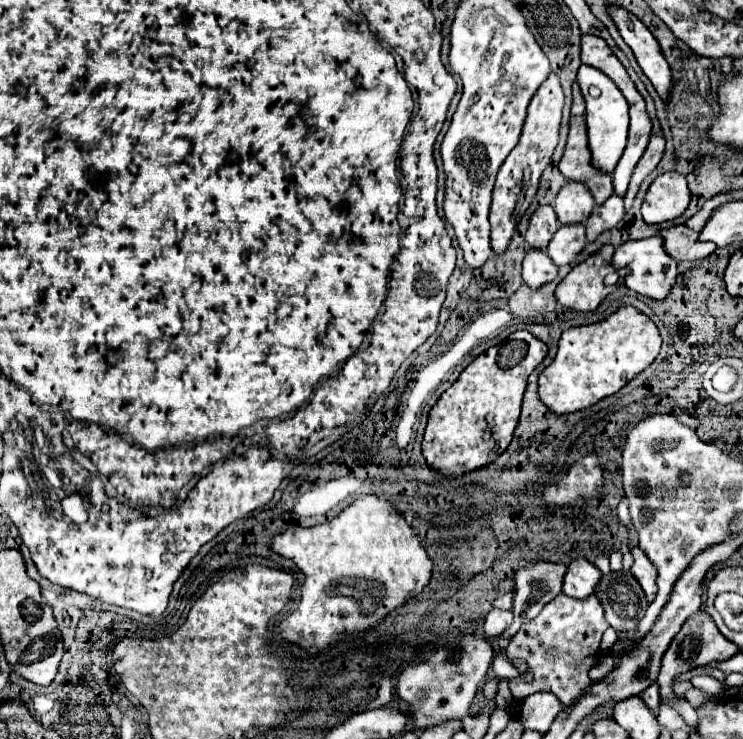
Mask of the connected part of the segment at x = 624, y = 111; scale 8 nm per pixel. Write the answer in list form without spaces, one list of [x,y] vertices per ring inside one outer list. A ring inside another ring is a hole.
[[[581,65],[577,73],[577,83],[587,103],[587,133],[589,133],[589,149],[591,149],[593,165],[607,173],[613,173],[627,143],[629,105],[621,95],[621,91],[613,85],[613,81],[605,73],[597,71],[595,67]]]

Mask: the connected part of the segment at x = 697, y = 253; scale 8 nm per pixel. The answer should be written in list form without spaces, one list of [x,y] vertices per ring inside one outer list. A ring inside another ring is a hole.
[[[675,225],[671,229],[661,229],[659,235],[665,241],[665,251],[675,259],[675,261],[695,261],[711,255],[717,247],[713,243],[701,243],[697,239],[697,233],[687,229],[685,225]]]

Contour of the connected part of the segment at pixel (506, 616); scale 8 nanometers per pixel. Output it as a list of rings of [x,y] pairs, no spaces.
[[[493,607],[493,609],[487,613],[487,617],[485,617],[485,625],[483,625],[485,635],[487,635],[487,637],[499,637],[499,635],[511,625],[511,619],[513,619],[513,613],[511,613],[511,611]]]

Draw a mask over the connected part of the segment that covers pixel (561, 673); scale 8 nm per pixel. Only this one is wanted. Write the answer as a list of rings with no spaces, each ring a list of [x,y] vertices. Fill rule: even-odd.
[[[559,593],[555,601],[543,607],[535,621],[527,621],[527,625],[523,625],[523,629],[519,629],[519,633],[511,639],[511,645],[507,645],[507,657],[521,659],[529,667],[515,679],[509,679],[511,695],[515,699],[525,699],[531,693],[547,691],[557,695],[565,707],[575,705],[575,701],[579,701],[579,697],[593,685],[587,671],[595,665],[602,635],[608,628],[609,623],[603,619],[603,607],[595,595],[577,601]],[[527,675],[531,675],[533,681],[527,683]]]

